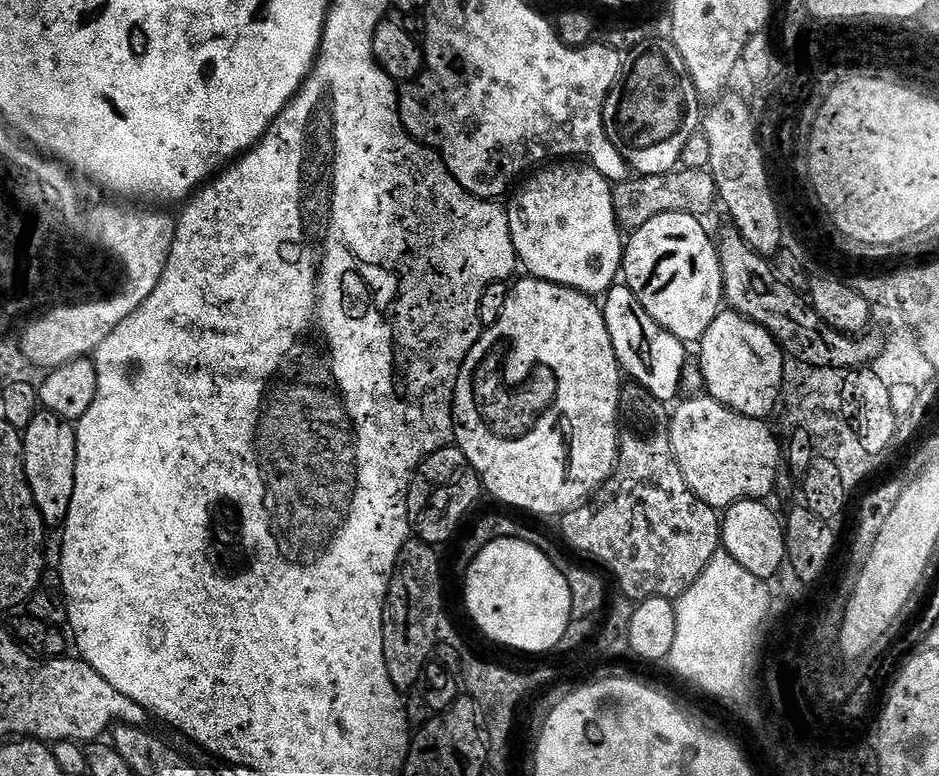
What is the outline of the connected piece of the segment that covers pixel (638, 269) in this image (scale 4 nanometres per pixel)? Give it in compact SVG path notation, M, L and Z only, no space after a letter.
M664 212L650 218L641 228L635 229L631 233L632 241L627 241L624 250L624 261L622 276L626 281L629 290L636 295L638 302L642 302L642 306L646 310L646 314L650 314L650 318L654 318L654 322L658 322L662 327L670 333L671 336L677 336L678 339L685 342L699 342L706 334L706 330L710 326L710 322L714 322L714 318L720 315L722 311L722 301L724 295L724 275L722 274L722 266L720 265L720 249L714 236L704 229L705 221L701 217L694 216L688 212Z

